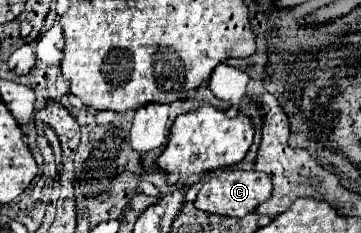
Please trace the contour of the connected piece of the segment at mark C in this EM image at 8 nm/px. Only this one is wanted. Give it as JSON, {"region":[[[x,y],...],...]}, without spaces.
{"region":[[[233,169],[227,173],[219,173],[203,181],[203,187],[195,199],[195,207],[207,213],[215,215],[227,215],[227,217],[245,217],[247,213],[255,211],[261,203],[265,203],[271,197],[273,185],[267,173],[261,171],[241,171]]]}

